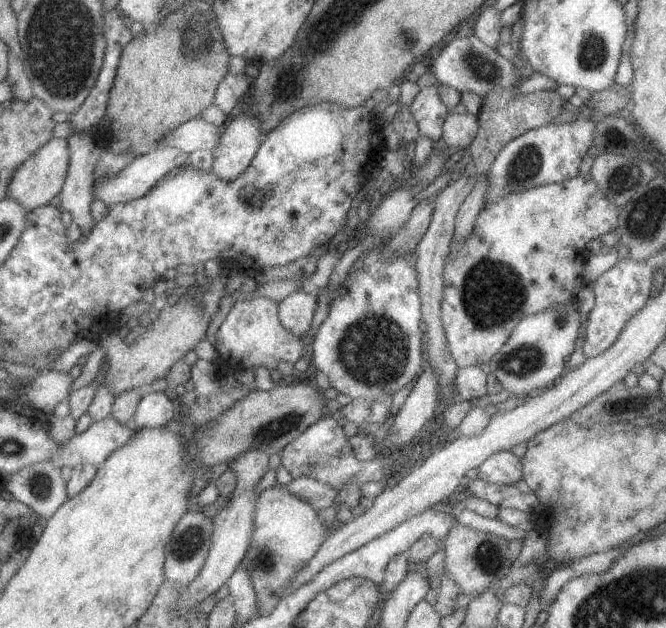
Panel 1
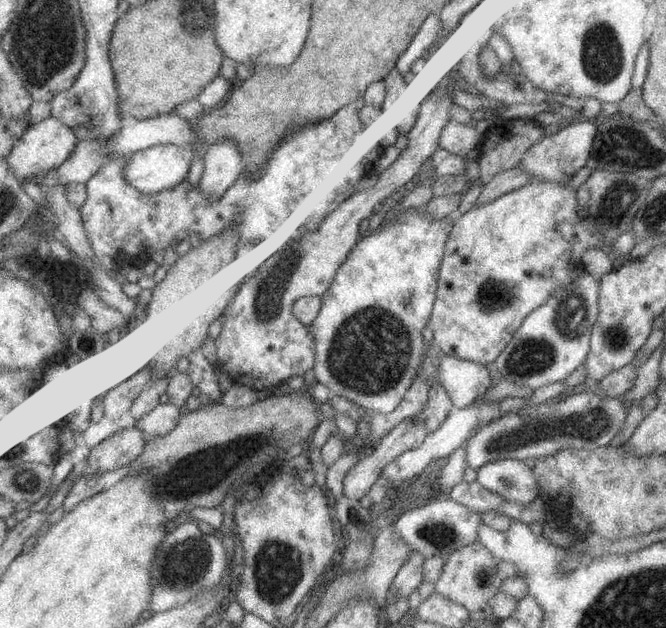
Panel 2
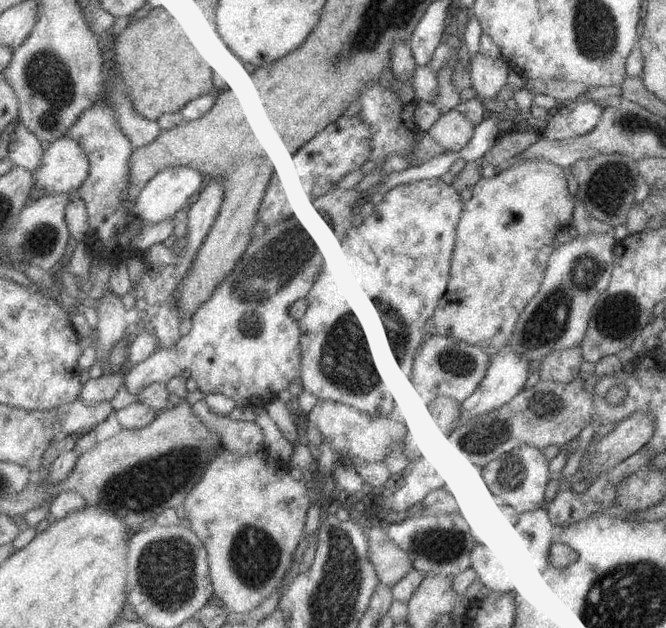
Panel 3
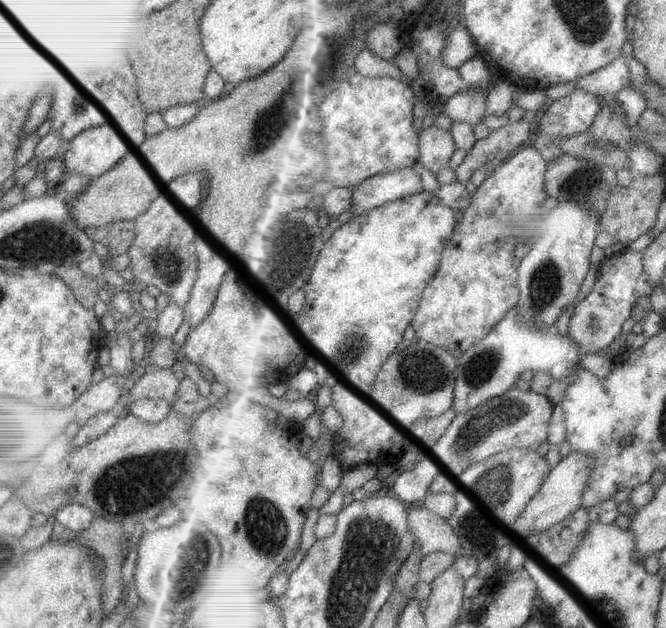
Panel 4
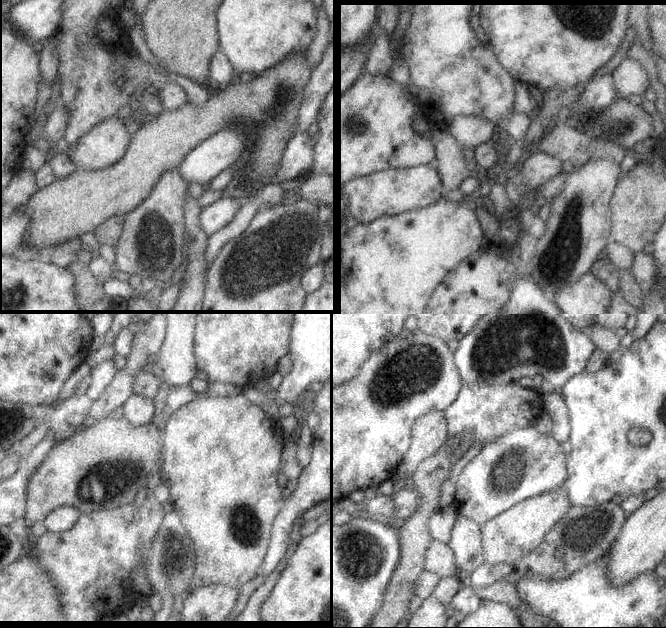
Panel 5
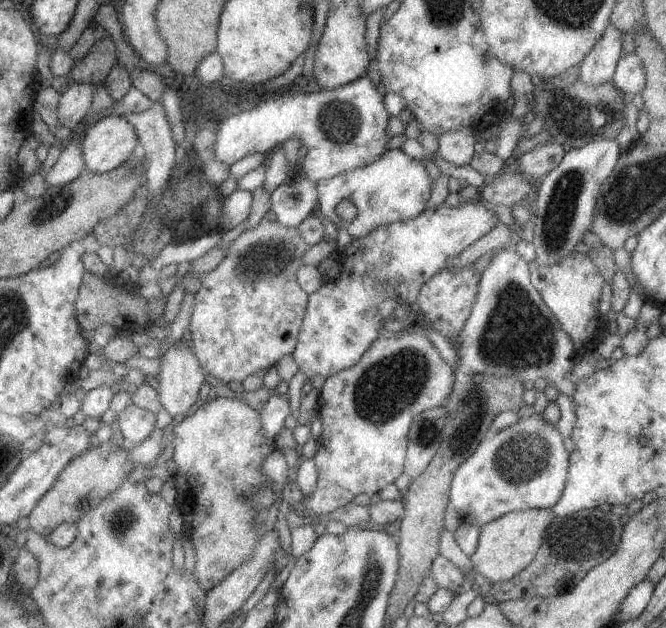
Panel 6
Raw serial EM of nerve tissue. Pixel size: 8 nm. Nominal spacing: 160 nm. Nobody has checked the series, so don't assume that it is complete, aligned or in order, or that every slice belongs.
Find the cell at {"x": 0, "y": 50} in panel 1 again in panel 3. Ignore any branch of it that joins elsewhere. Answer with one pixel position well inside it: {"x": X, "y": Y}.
{"x": 12, "y": 29}

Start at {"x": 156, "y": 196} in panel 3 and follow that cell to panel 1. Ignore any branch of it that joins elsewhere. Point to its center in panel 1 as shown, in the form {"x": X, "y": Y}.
{"x": 137, "y": 180}

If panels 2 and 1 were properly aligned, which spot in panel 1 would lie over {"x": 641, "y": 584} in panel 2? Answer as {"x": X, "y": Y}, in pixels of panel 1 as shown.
{"x": 631, "y": 573}

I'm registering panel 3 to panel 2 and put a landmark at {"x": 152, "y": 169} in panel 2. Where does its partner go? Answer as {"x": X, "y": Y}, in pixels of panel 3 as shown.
{"x": 155, "y": 186}

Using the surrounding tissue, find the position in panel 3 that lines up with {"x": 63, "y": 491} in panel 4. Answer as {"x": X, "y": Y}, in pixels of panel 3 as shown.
{"x": 53, "y": 496}

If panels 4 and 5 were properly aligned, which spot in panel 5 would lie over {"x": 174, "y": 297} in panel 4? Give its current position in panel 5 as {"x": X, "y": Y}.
{"x": 165, "y": 298}

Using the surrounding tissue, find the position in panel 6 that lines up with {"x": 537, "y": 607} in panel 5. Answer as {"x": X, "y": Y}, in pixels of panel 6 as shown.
{"x": 538, "y": 609}

